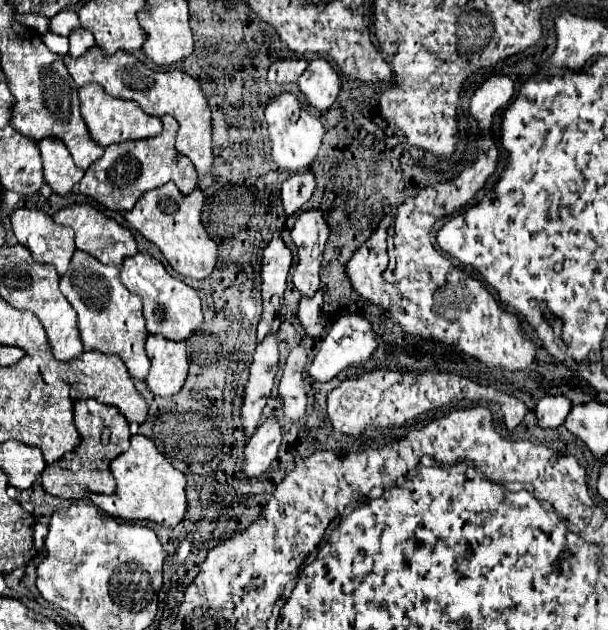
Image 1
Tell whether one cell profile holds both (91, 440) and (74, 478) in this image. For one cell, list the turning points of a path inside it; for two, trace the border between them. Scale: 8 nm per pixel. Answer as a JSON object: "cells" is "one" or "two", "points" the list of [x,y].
{"cells":"one","points":[[81,474]]}

